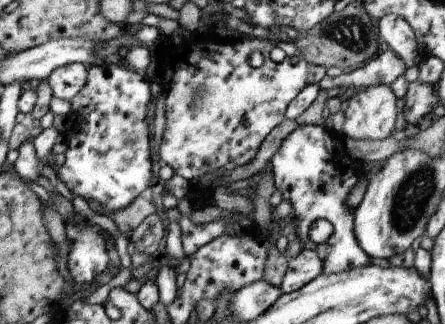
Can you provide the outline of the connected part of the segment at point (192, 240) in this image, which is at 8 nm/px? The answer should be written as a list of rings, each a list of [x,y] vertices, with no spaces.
[[[186,217],[179,220],[178,226],[180,229],[180,242],[185,255],[192,254],[197,251],[198,247],[209,243],[213,238],[219,237],[226,228],[223,221],[194,224]]]

